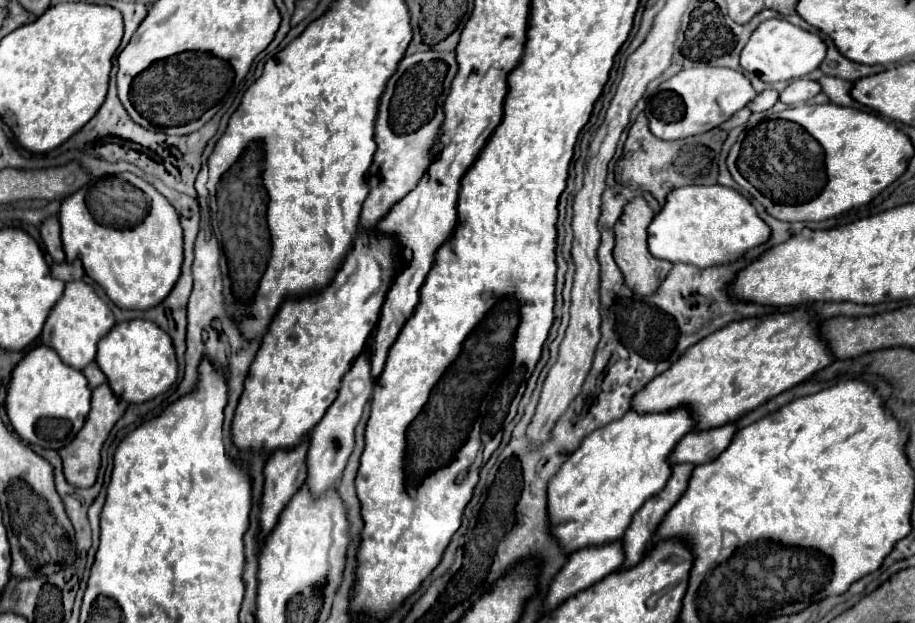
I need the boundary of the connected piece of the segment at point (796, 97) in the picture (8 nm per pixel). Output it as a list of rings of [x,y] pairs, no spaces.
[[[797,79],[793,81],[783,93],[781,93],[781,101],[785,105],[797,105],[797,103],[805,103],[807,99],[815,97],[821,91],[821,85],[817,81],[811,79]]]

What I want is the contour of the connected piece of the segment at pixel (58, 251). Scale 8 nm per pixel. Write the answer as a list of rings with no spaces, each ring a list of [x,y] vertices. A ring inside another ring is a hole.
[[[55,217],[45,219],[39,231],[41,231],[41,239],[43,239],[43,245],[45,245],[47,253],[53,257],[55,263],[63,263],[65,261],[65,253],[63,253],[63,247],[61,247],[59,219],[55,219]]]

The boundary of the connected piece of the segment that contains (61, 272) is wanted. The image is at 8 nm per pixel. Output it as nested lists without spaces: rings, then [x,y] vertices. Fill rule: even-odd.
[[[65,261],[63,265],[53,265],[53,267],[51,267],[51,273],[53,273],[55,279],[65,281],[65,283],[69,283],[69,281],[79,281],[79,279],[85,275],[81,261],[73,261],[73,263],[67,263],[67,261]]]

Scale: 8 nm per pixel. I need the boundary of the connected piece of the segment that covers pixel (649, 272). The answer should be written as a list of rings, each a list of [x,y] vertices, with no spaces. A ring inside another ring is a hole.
[[[635,197],[623,211],[623,215],[619,217],[619,221],[615,223],[615,263],[619,265],[627,287],[641,297],[651,297],[657,293],[659,285],[665,281],[665,277],[669,275],[669,271],[673,269],[673,265],[669,261],[657,259],[649,253],[647,247],[647,227],[653,221],[655,213],[653,209],[647,205],[647,201],[643,197]]]

